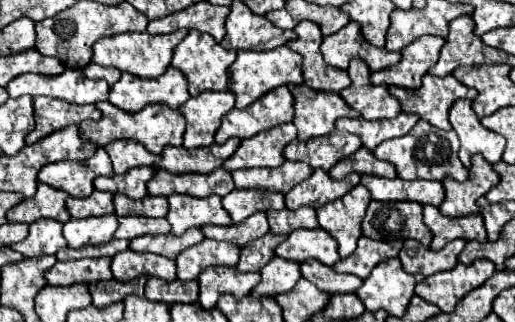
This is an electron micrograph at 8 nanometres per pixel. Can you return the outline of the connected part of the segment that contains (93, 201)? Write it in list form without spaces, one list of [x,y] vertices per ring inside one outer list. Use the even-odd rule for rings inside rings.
[[[93,191],[85,199],[75,199],[67,197],[67,209],[71,217],[75,219],[85,219],[85,217],[101,217],[109,215],[115,211],[113,207],[113,193],[107,191]]]

